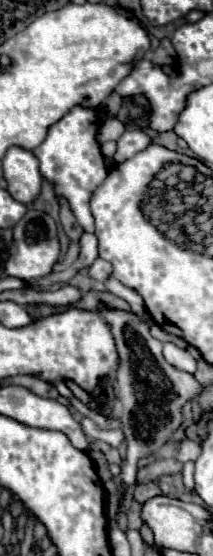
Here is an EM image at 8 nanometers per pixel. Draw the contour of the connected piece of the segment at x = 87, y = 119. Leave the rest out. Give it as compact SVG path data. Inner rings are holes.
M78 104L74 106L74 110L64 114L58 122L54 122L44 142L32 150L34 156L40 160L42 176L52 184L56 198L64 198L68 202L74 218L84 228L84 232L94 232L94 218L90 214L88 202L96 186L100 186L108 176L104 156L96 140L100 124L102 124L102 118L96 108Z

